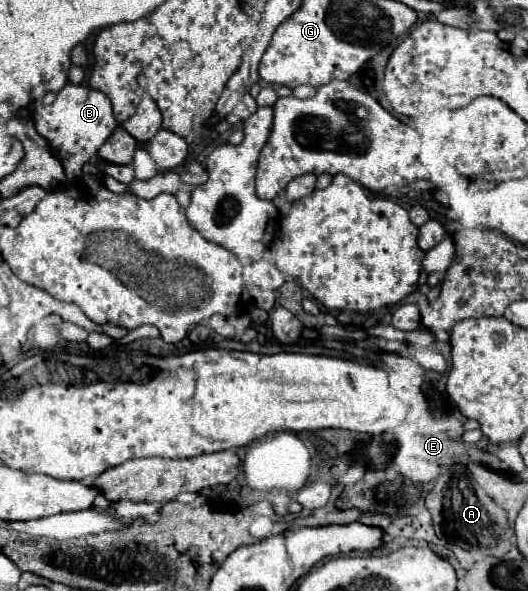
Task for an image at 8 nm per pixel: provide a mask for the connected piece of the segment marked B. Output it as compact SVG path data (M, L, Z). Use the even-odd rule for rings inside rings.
M67 82L65 88L57 92L53 104L39 104L35 108L35 126L37 132L43 138L47 138L51 146L57 146L61 162L65 162L65 176L67 180L73 180L81 174L83 164L97 154L97 150L105 144L109 134L113 134L113 130L119 124L113 116L113 108L107 94L103 94L101 90L93 90L89 86Z

